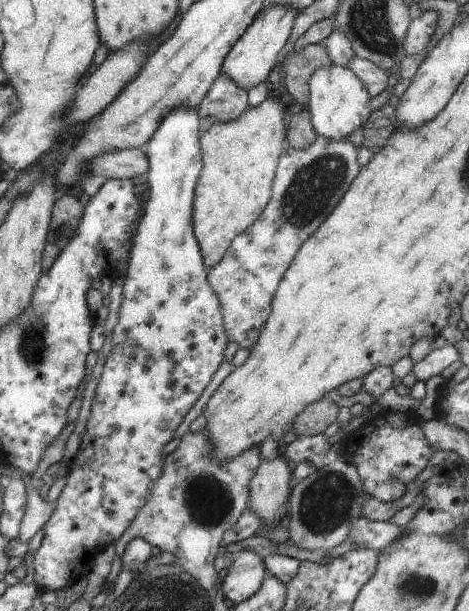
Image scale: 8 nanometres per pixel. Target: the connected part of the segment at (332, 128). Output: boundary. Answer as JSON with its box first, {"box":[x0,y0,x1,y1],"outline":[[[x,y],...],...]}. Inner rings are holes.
{"box":[307,64,371,141],"outline":[[[335,64],[319,68],[309,80],[307,111],[317,136],[343,141],[363,127],[371,114],[370,95],[361,80],[349,69]]]}

